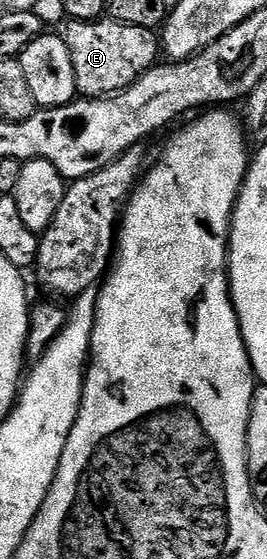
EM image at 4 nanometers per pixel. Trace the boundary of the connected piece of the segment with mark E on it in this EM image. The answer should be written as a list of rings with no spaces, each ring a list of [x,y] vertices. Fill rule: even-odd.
[[[71,21],[66,26],[65,40],[73,59],[73,75],[84,98],[109,97],[128,89],[140,75],[161,57],[161,37],[156,30],[129,27],[120,21]]]

